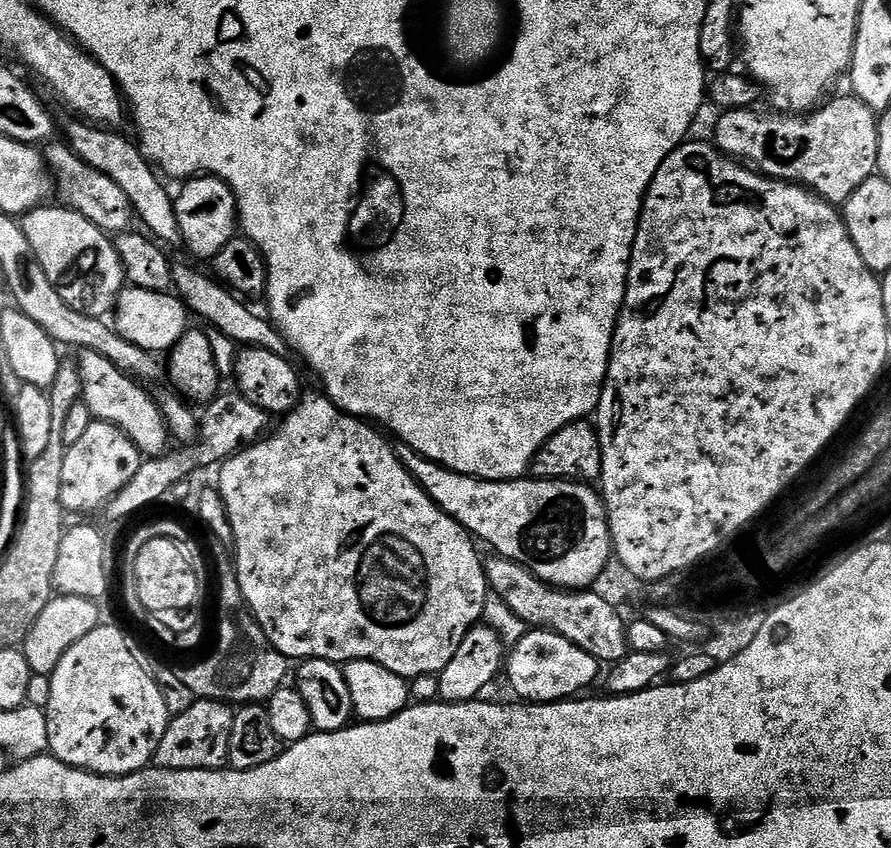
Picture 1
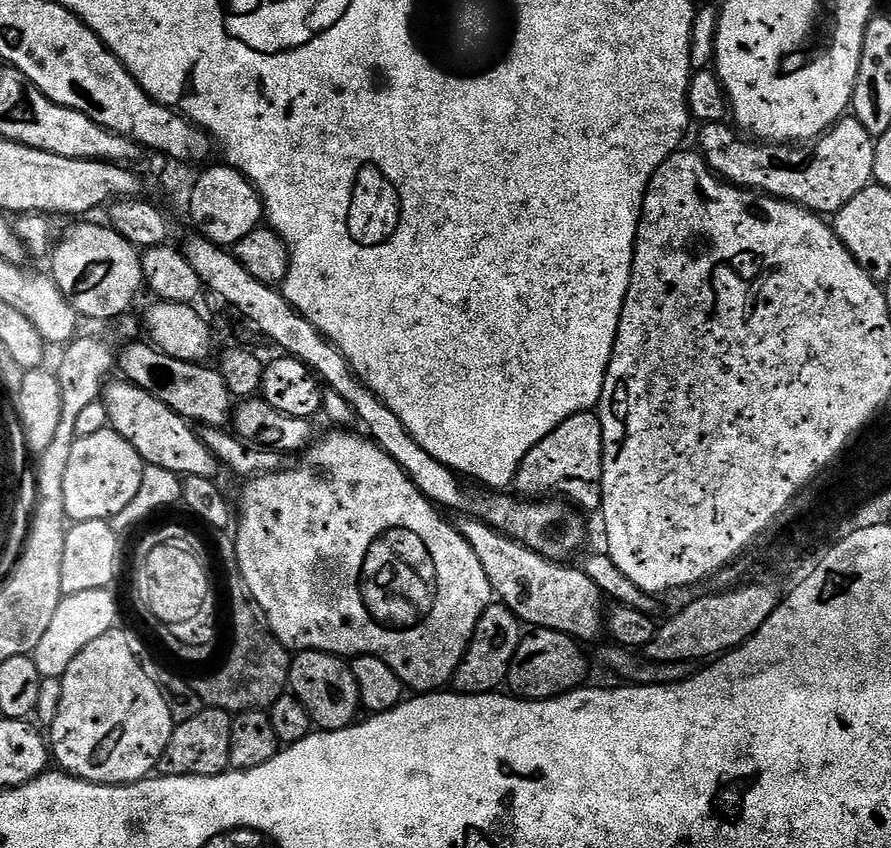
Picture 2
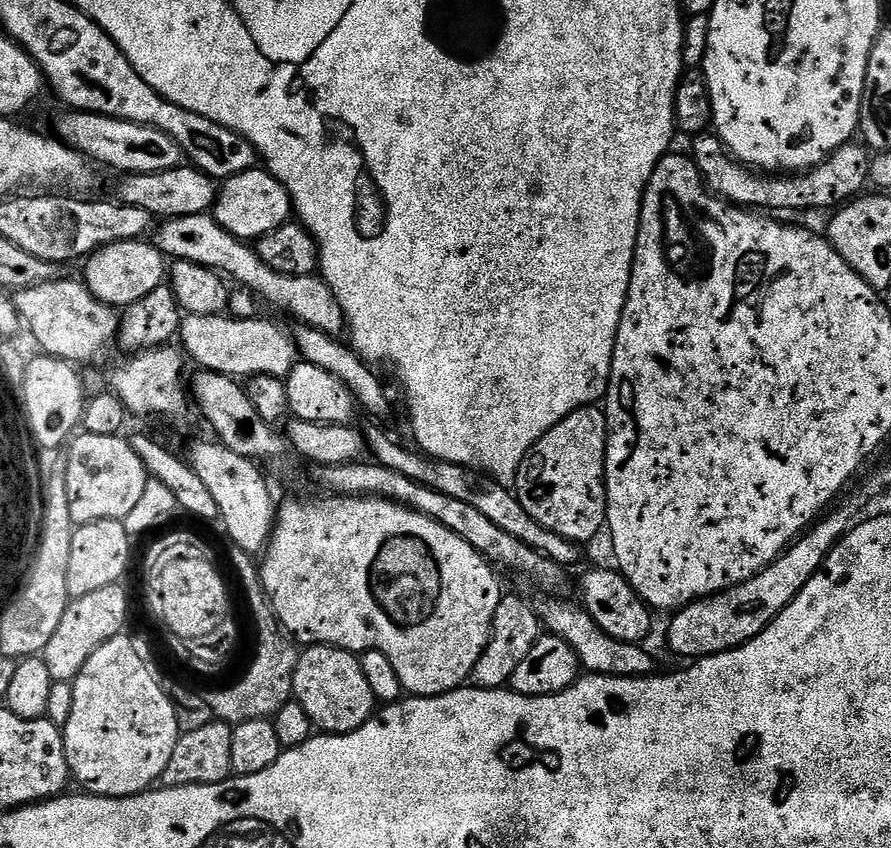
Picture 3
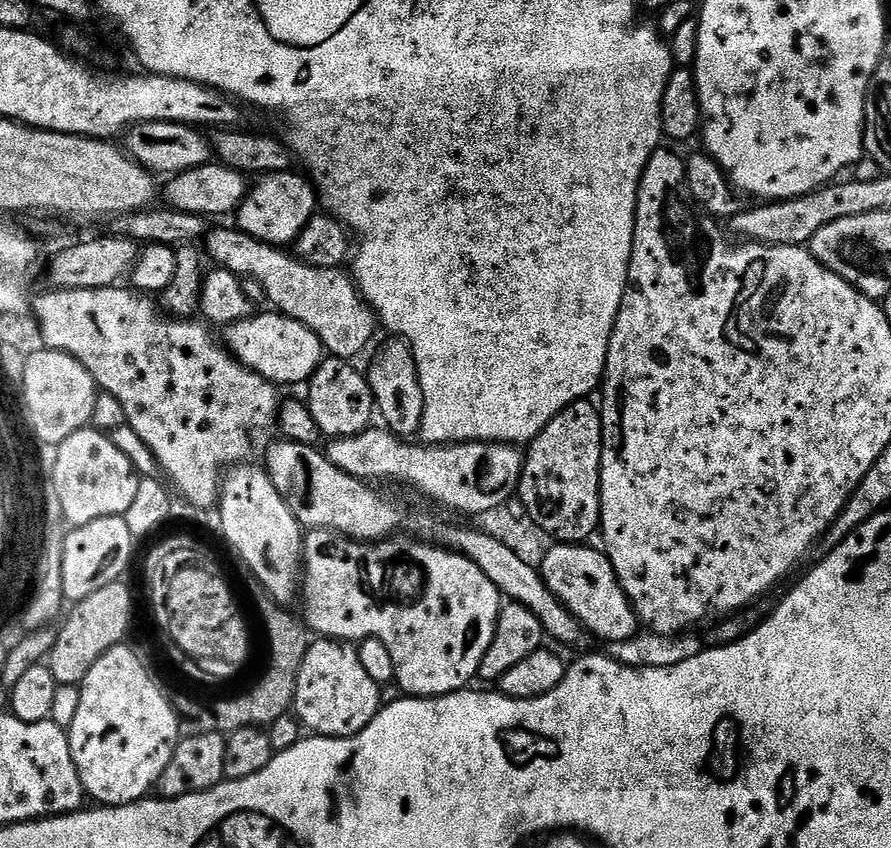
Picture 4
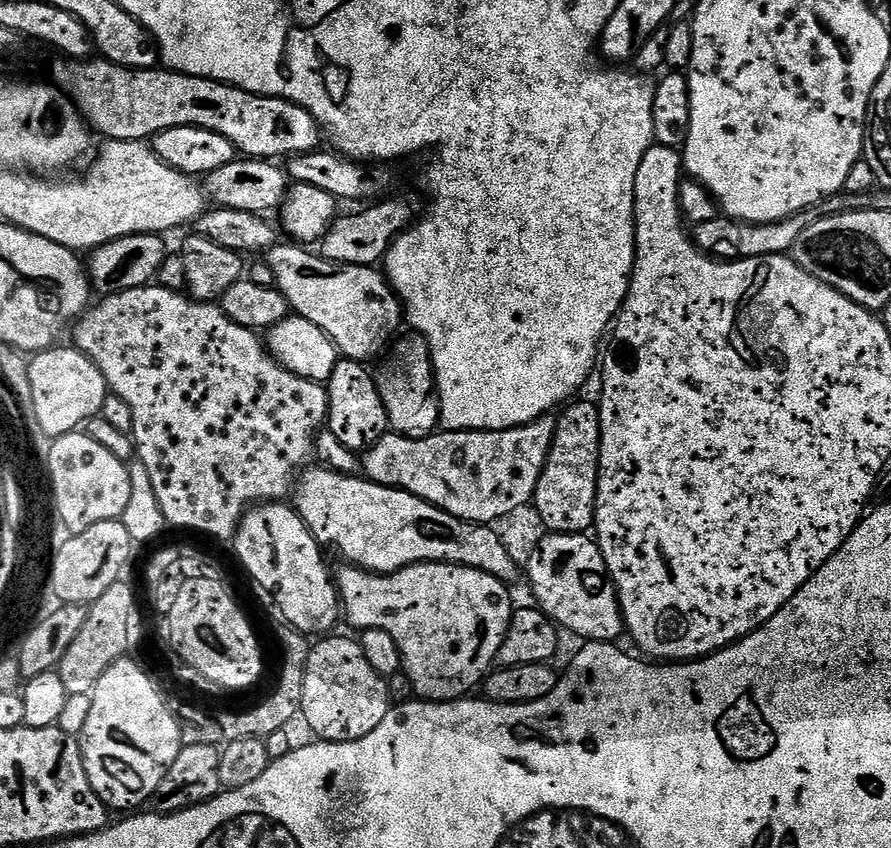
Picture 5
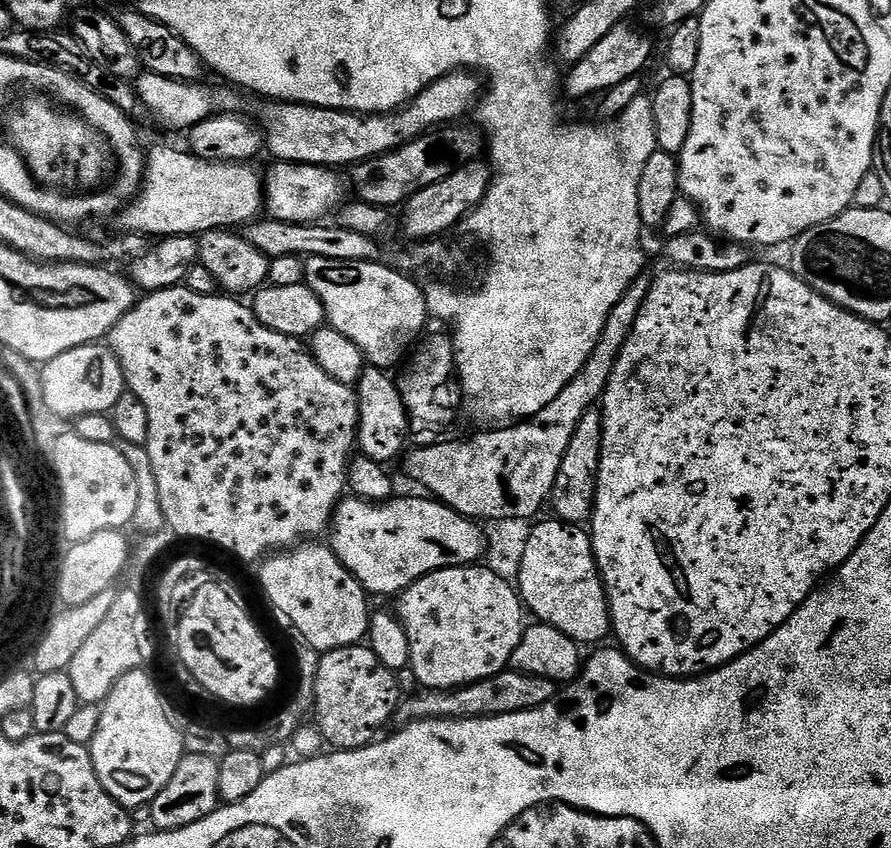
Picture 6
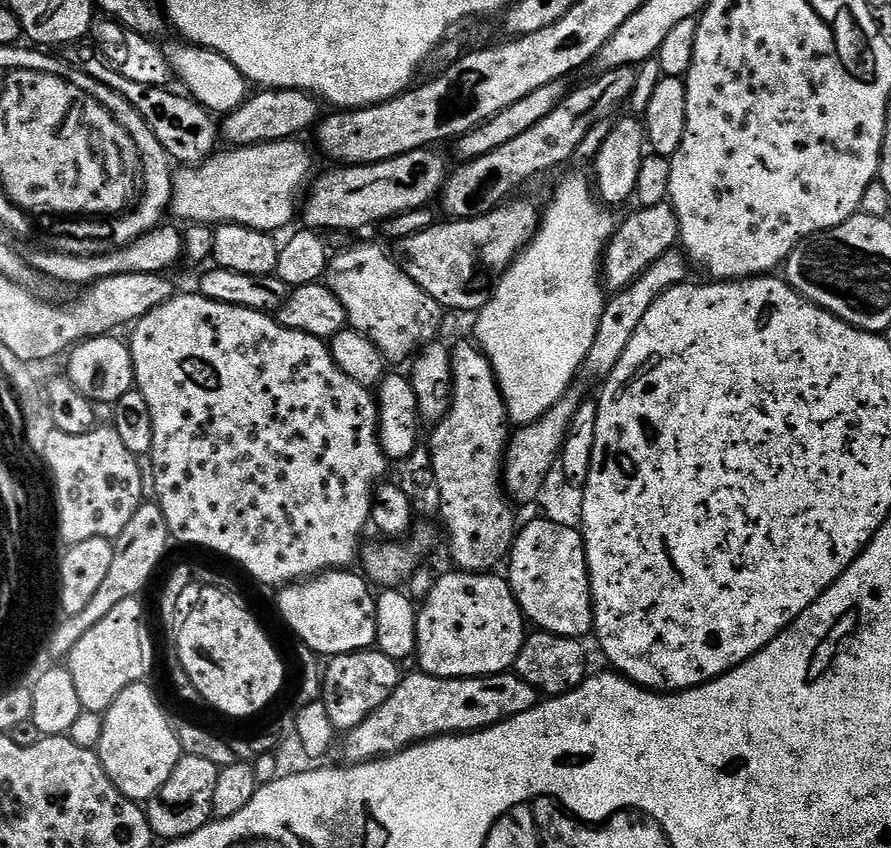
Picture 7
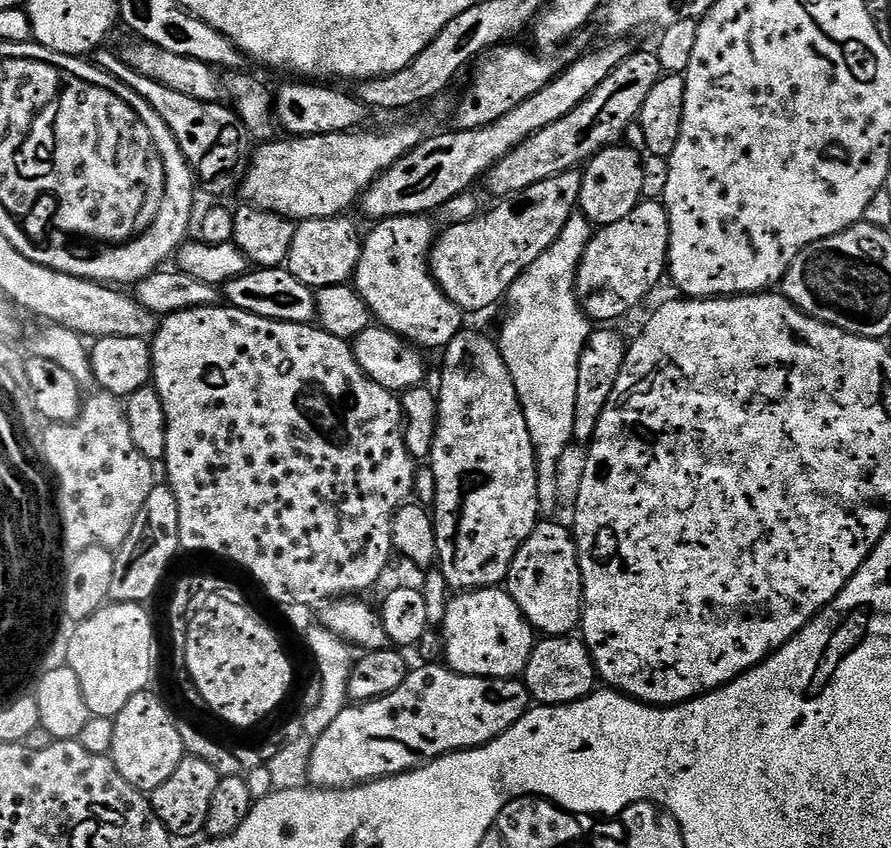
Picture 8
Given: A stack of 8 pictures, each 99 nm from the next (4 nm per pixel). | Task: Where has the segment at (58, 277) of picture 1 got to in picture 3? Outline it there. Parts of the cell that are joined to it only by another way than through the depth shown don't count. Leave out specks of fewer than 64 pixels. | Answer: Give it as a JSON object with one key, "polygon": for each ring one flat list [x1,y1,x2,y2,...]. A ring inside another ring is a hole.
{"polygon":[[143,239,123,240,105,248,99,248,87,257,84,266,82,280,92,292,92,296,98,298,103,304,111,304,116,310,127,308,129,304,138,302,138,298,146,298,150,290,154,290,166,280,165,256,158,251,155,243,145,242]]}

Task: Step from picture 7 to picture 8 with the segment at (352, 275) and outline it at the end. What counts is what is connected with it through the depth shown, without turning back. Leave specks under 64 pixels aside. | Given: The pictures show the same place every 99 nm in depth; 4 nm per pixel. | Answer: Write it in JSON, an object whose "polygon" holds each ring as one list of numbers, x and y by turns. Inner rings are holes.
{"polygon":[[427,215,390,216,386,220,379,221,375,227,376,229,362,242,354,277,356,292,372,311,375,323,379,327,389,328,394,334,398,334,421,350,447,348,450,341,465,327,466,316,440,289,438,282,432,276,430,253,438,235,437,225]]}

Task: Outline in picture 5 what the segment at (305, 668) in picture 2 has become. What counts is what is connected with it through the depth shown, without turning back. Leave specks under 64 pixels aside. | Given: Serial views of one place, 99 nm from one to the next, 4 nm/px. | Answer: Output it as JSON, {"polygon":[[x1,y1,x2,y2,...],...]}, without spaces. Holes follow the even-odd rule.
{"polygon":[[325,635,311,645,302,698,302,720,312,727,313,737,329,744,366,738,394,704,388,697,389,681,370,666,359,639,336,635]]}

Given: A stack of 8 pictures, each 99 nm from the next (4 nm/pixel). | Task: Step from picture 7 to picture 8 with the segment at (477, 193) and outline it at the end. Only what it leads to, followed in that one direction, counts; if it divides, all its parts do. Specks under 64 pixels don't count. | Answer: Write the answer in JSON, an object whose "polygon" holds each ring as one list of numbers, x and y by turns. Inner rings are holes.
{"polygon":[[633,51,632,55,590,94,566,118,558,118,558,122,550,122,542,130,538,130,530,138,519,144,510,154,498,161,483,177,482,184,495,198,510,197,522,192,535,183,542,182,552,175,560,175,577,166,584,166,604,148,619,145,625,139,627,128,640,119,642,102,646,102,646,94,654,90,661,78,660,63,655,51]]}

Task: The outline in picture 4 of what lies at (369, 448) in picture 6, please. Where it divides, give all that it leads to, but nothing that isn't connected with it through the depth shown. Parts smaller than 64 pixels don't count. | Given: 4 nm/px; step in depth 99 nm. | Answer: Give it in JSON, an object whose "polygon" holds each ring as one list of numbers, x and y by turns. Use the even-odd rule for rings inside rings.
{"polygon":[[325,358,306,385,307,408,325,437,357,436,373,427,372,415,375,417,378,412,375,396,368,385,367,375,354,365,339,358]]}

